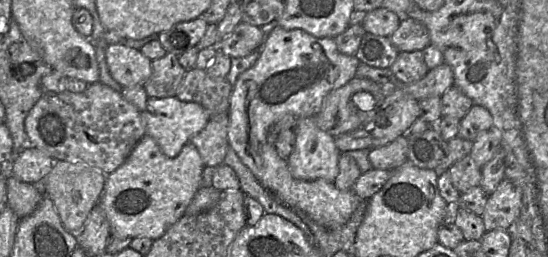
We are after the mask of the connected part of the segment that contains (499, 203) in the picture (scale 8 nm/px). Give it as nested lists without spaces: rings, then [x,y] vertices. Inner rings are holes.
[[[503,179],[496,190],[488,196],[481,215],[485,231],[507,230],[519,217],[522,208],[522,194],[519,187]]]

